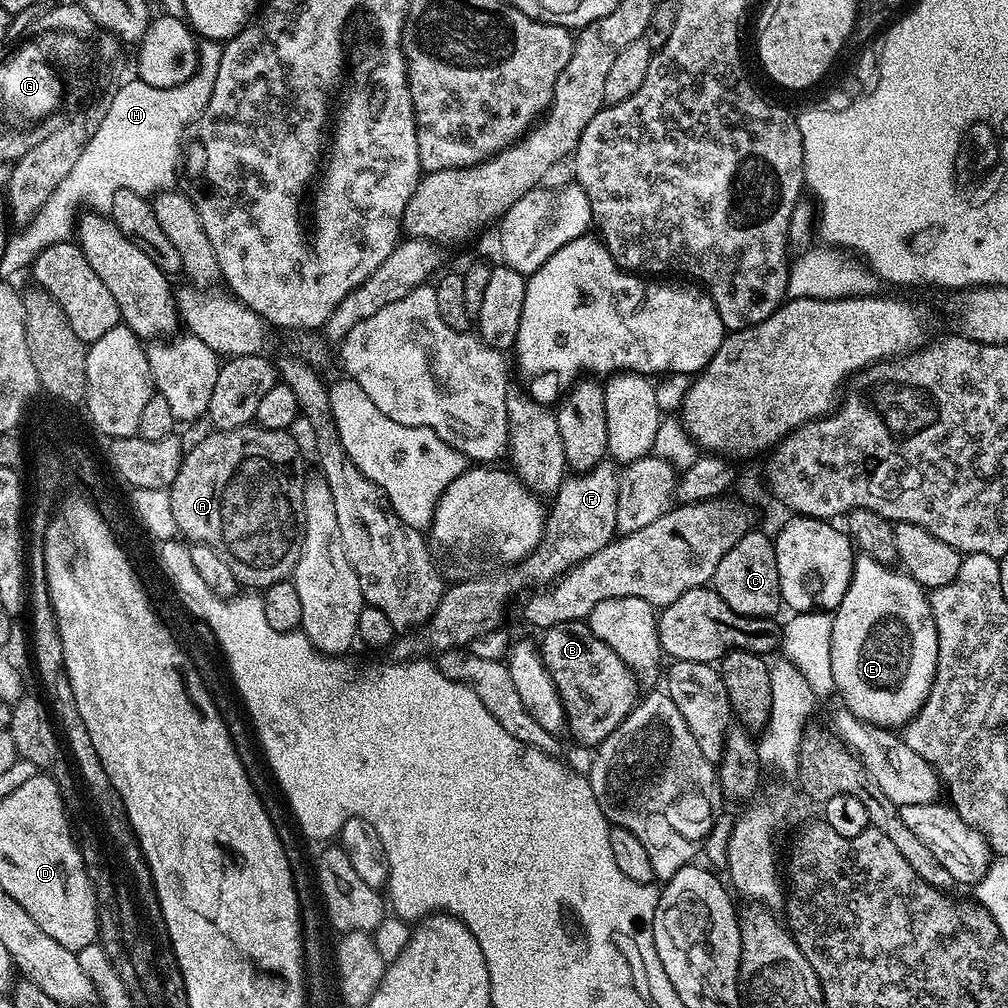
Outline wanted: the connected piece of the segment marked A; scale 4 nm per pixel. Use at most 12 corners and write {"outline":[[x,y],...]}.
{"outline":[[215,430],[167,489],[177,533],[263,590],[293,575],[306,481],[286,430]]}

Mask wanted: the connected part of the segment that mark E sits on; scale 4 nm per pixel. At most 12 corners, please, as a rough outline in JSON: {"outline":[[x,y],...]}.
{"outline":[[860,554],[832,617],[843,707],[899,729],[930,694],[925,589]]}

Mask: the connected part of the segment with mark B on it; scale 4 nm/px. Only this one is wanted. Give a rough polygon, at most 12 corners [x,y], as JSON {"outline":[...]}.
{"outline":[[583,620],[538,651],[567,731],[600,744],[636,707],[636,675]]}

